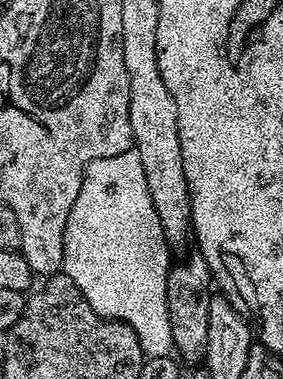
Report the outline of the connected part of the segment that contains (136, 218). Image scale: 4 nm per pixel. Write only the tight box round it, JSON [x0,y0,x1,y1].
[63,150,173,357]

